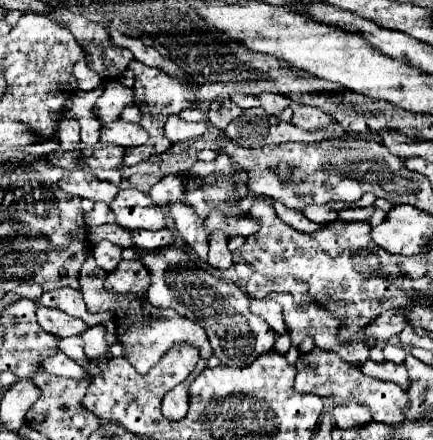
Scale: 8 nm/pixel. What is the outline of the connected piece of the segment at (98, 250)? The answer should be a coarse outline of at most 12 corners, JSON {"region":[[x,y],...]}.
{"region":[[111,241],[93,247],[97,265],[113,271],[121,261],[121,247]]}

